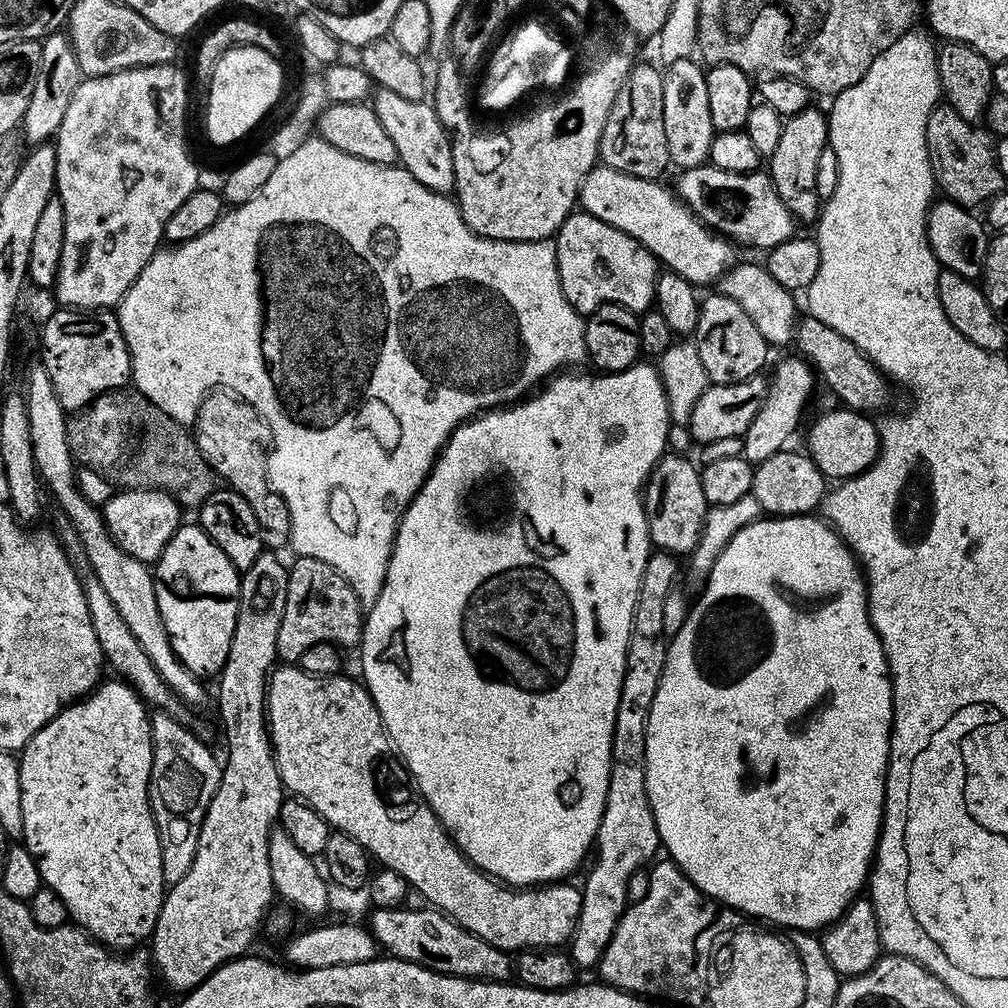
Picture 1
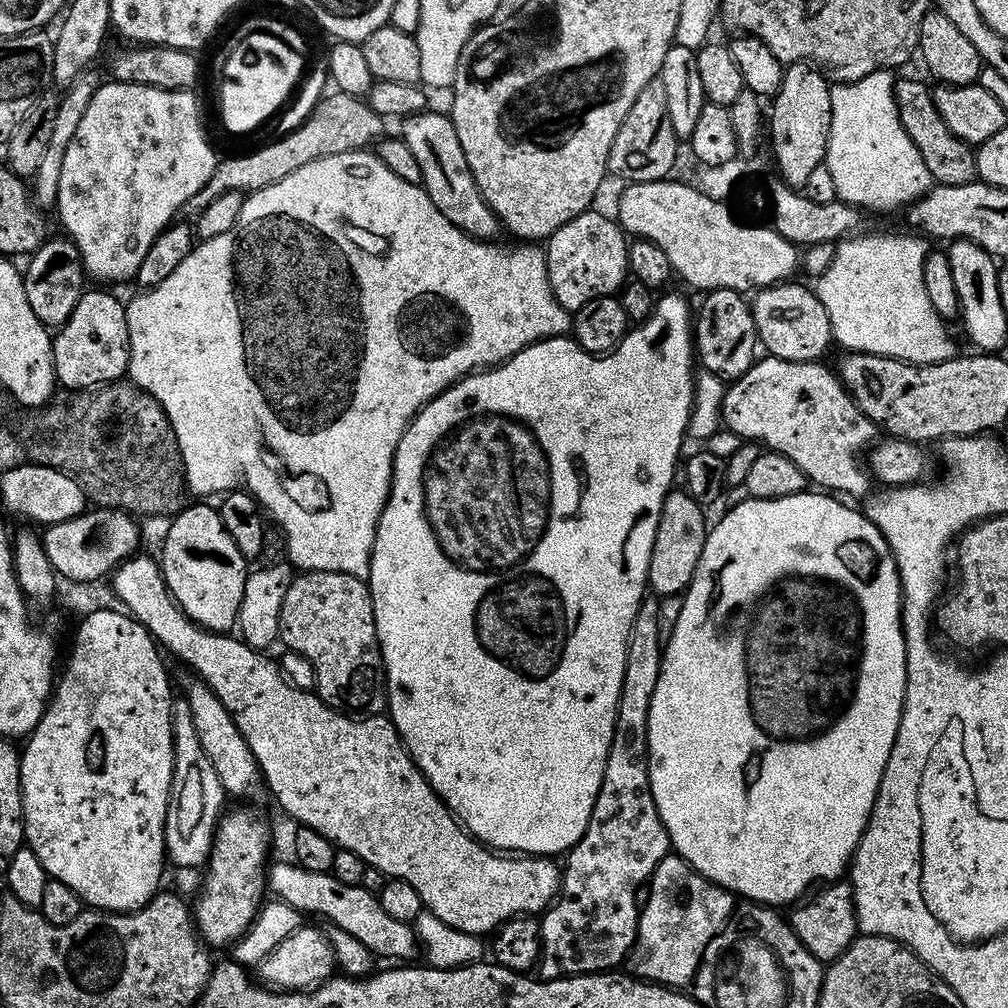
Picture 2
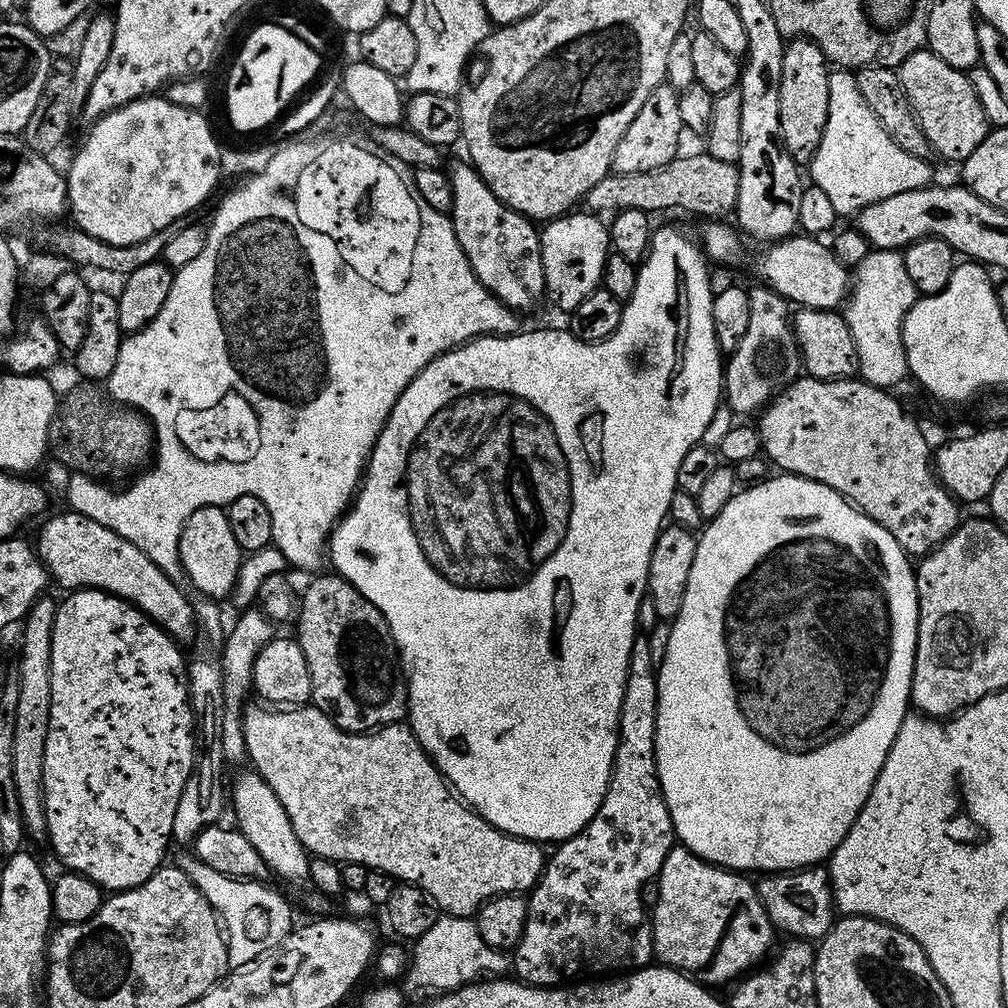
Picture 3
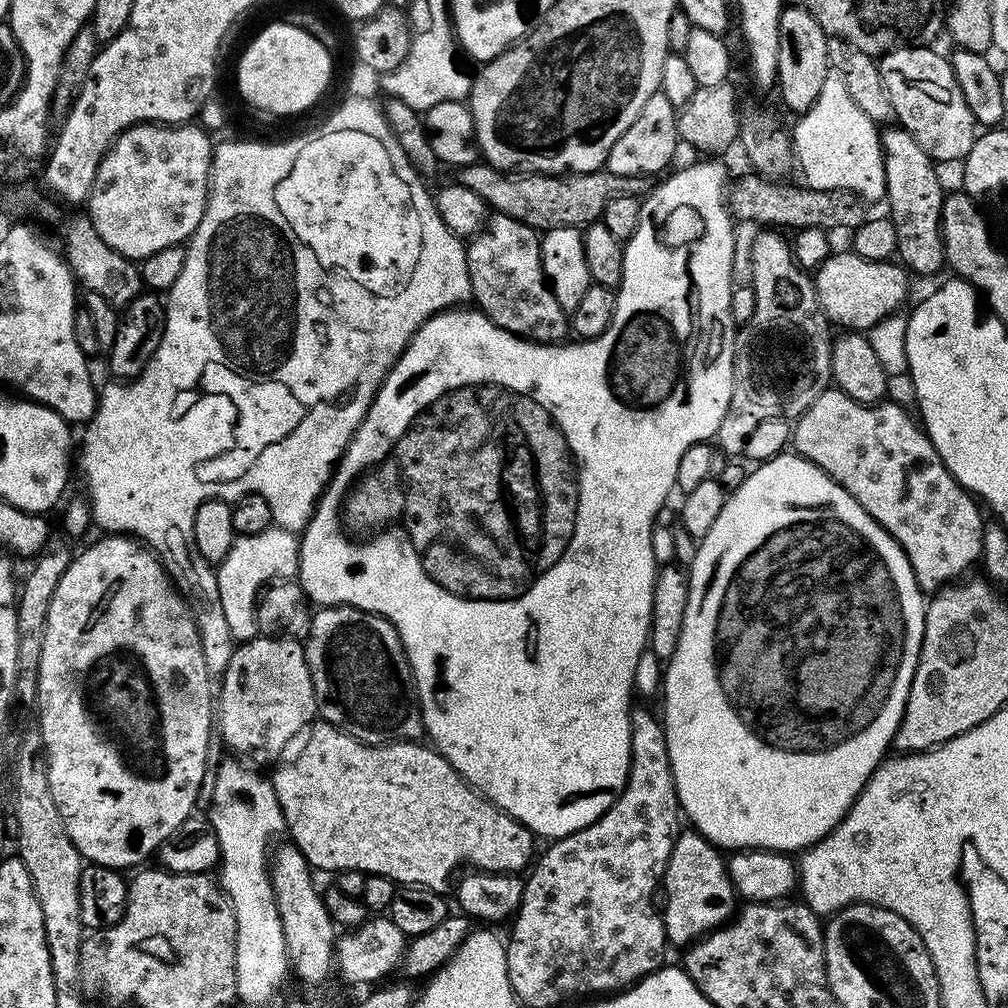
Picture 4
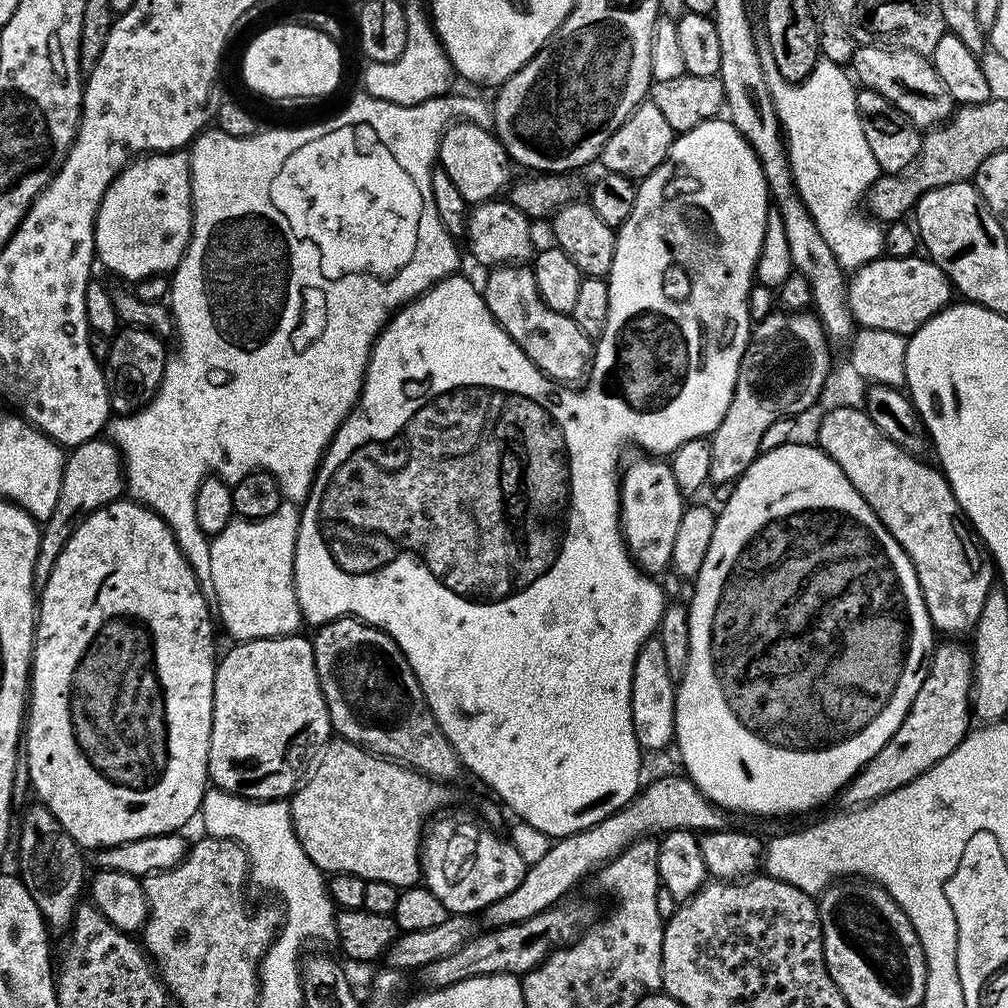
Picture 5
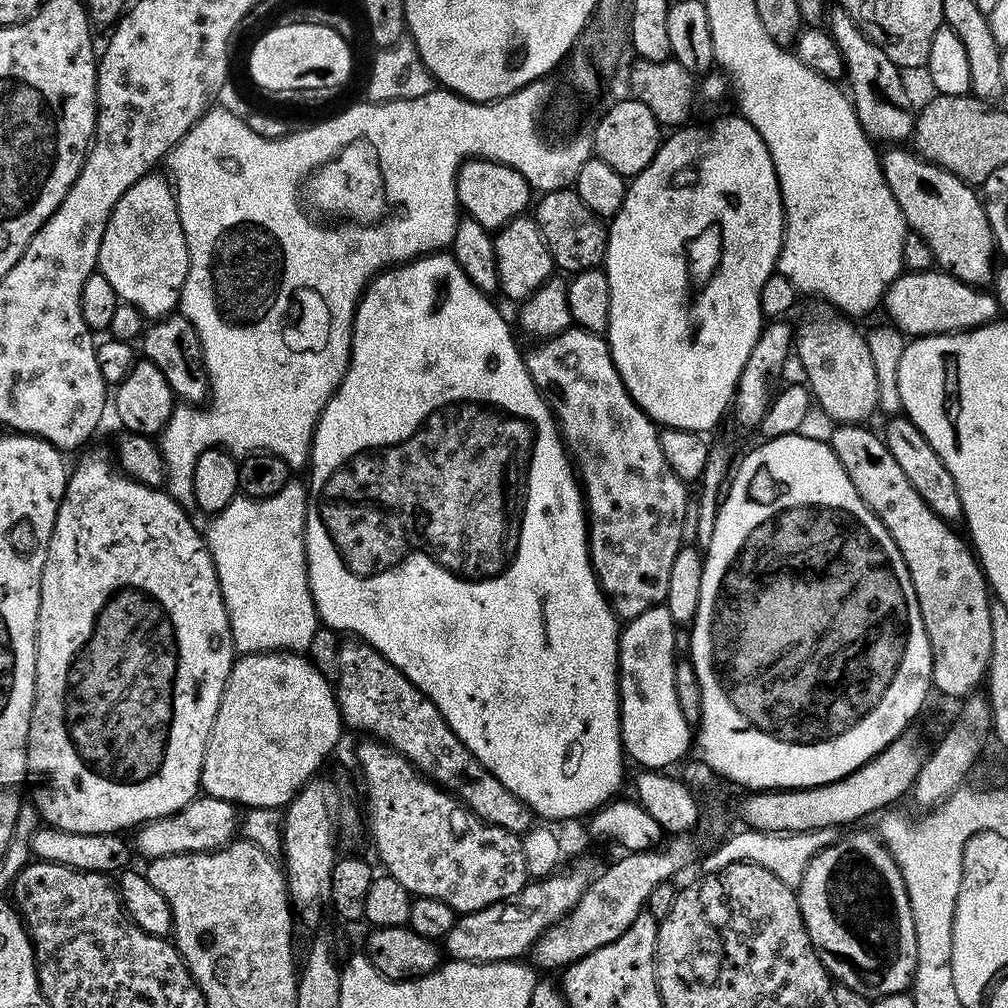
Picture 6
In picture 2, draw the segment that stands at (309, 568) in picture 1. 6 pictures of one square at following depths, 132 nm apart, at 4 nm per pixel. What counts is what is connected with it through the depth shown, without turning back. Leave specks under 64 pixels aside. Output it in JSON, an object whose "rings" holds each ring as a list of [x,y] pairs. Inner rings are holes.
{"rings":[[[305,572],[293,575],[290,586],[286,590],[286,598],[282,598],[282,610],[280,611],[280,634],[279,639],[284,640],[284,648],[289,652],[297,652],[302,654],[302,658],[306,658],[310,662],[310,666],[314,666],[314,674],[316,675],[316,687],[314,689],[317,696],[326,704],[332,705],[334,708],[344,710],[356,710],[364,714],[380,714],[385,711],[388,702],[388,685],[384,683],[384,659],[382,658],[382,650],[378,642],[378,630],[374,622],[374,602],[372,601],[372,589],[361,577],[351,576],[350,574],[342,574],[341,572]]]}

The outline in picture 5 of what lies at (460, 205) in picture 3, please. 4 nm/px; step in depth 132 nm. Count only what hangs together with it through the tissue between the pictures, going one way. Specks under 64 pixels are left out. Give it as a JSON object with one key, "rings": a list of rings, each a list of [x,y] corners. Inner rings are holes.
{"rings":[[[501,266],[491,269],[487,275],[488,281],[482,284],[482,295],[486,306],[498,322],[498,326],[502,326],[502,330],[506,330],[506,334],[510,334],[510,338],[523,350],[526,358],[530,358],[530,362],[534,362],[534,366],[538,366],[538,370],[545,372],[552,380],[561,382],[583,381],[592,366],[593,337],[582,334],[582,330],[578,330],[578,326],[569,313],[550,310],[546,306],[546,302],[542,302],[542,294],[538,294],[538,282],[531,267]]]}

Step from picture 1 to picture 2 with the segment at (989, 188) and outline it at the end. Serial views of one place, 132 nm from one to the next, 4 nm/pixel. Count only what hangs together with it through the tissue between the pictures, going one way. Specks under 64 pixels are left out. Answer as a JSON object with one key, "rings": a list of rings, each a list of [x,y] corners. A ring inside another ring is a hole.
{"rings":[[[900,80],[894,84],[896,90],[896,105],[902,126],[918,146],[918,154],[922,154],[922,162],[926,162],[926,170],[930,170],[933,181],[936,184],[970,184],[977,179],[976,154],[973,145],[967,144],[962,138],[958,138],[942,122],[942,114],[938,114],[938,106],[932,97],[933,89],[927,88],[920,80]]]}

